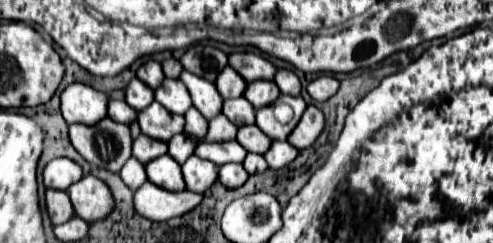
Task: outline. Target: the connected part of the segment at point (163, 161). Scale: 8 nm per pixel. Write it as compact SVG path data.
M162 155L154 161L150 161L146 165L146 173L148 173L148 181L152 181L154 185L158 185L166 191L184 191L186 189L180 165L170 155Z

